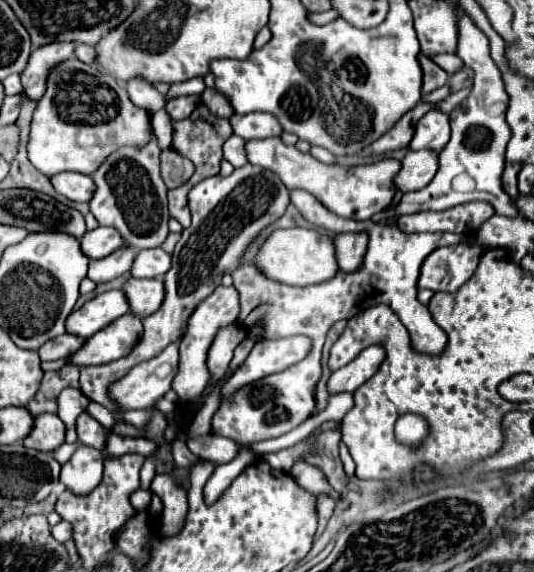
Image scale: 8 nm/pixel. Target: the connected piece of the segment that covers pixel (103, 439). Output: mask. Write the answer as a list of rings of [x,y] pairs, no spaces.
[[[87,411],[77,417],[77,435],[79,435],[79,441],[83,445],[95,447],[99,451],[105,451],[109,433],[111,431],[107,427],[103,427],[97,419],[93,419]]]

